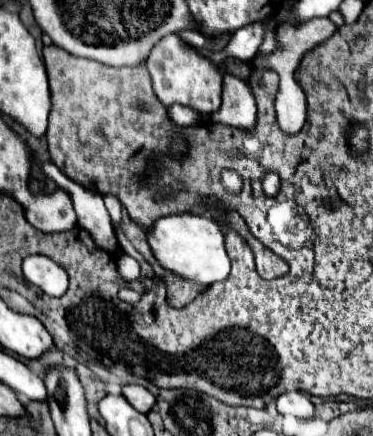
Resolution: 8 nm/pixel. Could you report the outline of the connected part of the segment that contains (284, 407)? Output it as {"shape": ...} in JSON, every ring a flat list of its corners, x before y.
{"shape":[[288,391,288,393,282,393,278,397,278,411,282,415,294,415,294,417,300,417,300,419,310,419,314,417,314,405,310,403,310,399,300,393,300,391]]}

